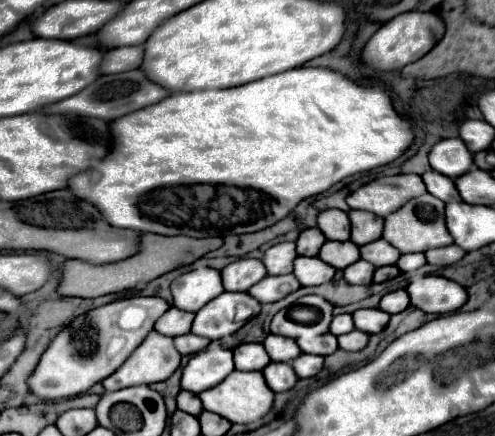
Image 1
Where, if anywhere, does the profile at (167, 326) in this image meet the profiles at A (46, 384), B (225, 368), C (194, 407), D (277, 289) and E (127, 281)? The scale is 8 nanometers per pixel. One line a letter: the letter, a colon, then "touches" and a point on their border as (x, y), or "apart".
A: touches (160, 316)
B: apart
C: apart
D: apart
E: apart

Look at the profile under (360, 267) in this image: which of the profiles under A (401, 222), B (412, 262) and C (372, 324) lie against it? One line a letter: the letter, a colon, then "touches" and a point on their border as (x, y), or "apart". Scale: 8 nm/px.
A: apart
B: apart
C: apart

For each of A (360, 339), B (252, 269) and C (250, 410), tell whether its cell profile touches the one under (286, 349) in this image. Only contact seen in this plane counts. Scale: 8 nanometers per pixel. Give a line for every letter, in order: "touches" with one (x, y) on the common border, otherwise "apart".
A: apart
B: apart
C: apart

